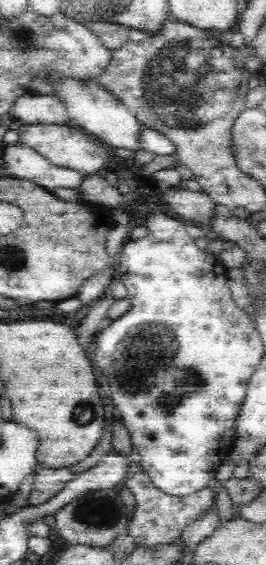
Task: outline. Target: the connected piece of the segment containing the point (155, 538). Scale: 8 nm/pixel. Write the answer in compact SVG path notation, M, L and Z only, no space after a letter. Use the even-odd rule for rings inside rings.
M143 472L134 473L126 478L122 486L126 486L135 497L135 507L128 518L127 533L133 536L137 547L165 547L173 543L182 535L182 531L188 523L203 515L209 508L215 506L216 493L207 486L185 497L167 495L157 489Z

